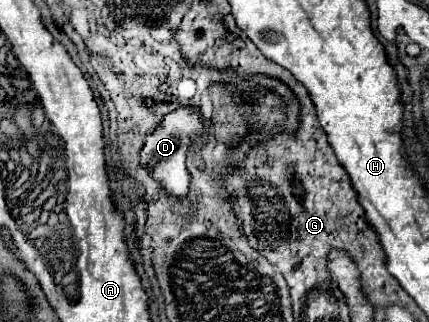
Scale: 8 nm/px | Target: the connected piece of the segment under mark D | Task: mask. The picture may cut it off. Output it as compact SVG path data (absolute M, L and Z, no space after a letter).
M185 104L179 106L173 112L167 112L157 126L145 136L145 144L141 148L141 166L145 166L151 174L151 178L169 194L175 198L185 198L191 190L191 174L187 168L187 154L191 150L193 140L207 134L207 130L215 130L215 120L205 118L201 108Z

